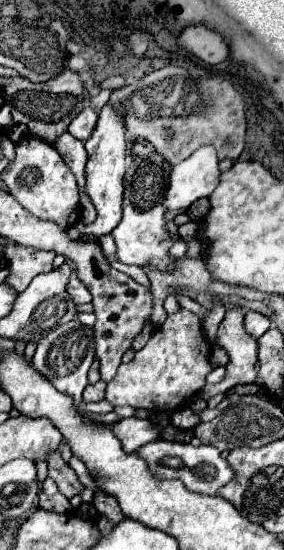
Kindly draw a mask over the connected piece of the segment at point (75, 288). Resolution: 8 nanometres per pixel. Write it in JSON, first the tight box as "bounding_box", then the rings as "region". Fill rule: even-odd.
{"bounding_box":[67,269,91,305],"region":[[[75,269],[71,271],[71,277],[69,277],[69,285],[67,285],[67,293],[71,297],[73,303],[81,305],[81,303],[91,303],[91,293],[87,291],[87,287],[77,279],[75,275]]]}

